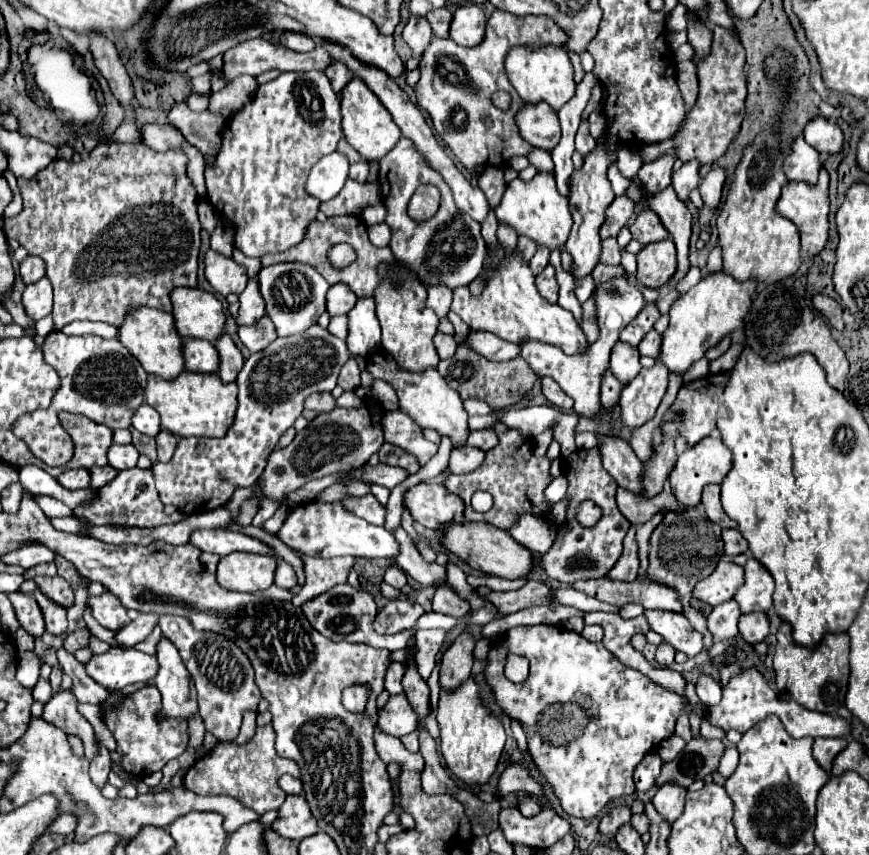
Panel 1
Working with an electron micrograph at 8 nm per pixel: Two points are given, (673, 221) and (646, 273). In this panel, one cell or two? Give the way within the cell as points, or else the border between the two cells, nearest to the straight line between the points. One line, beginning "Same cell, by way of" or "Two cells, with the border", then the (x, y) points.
Two cells, with the border (666, 285), (666, 282), (669, 282), (669, 279), (674, 275), (674, 272), (677, 268), (677, 250), (674, 241), (669, 237)

